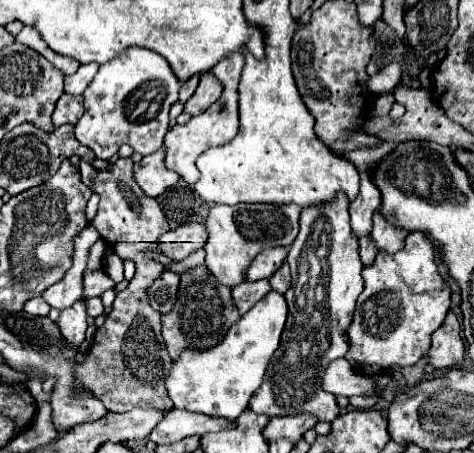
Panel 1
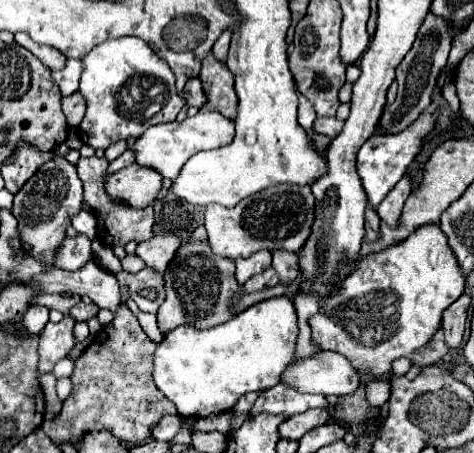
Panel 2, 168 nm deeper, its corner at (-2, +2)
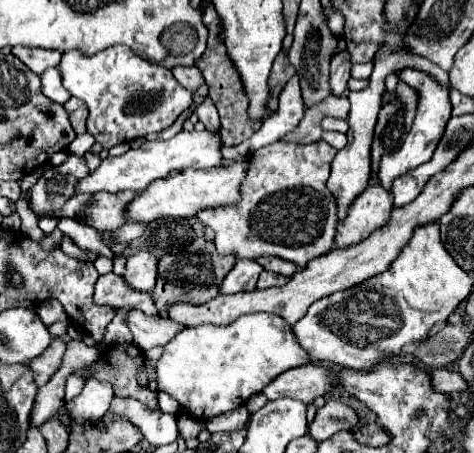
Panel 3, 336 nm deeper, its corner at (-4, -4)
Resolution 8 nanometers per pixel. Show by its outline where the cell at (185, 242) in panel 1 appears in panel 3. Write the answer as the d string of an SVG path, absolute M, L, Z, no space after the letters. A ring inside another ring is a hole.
M138 252L128 258L124 278L134 290L152 292L156 276L158 276L158 258L152 252Z

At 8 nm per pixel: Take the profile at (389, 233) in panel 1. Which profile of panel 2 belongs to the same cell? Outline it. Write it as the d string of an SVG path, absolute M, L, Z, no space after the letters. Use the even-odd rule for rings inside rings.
M404 176L390 192L388 196L380 202L380 206L376 208L380 220L384 220L388 226L398 226L398 218L400 218L400 212L402 212L402 206L408 198L412 190L412 176Z

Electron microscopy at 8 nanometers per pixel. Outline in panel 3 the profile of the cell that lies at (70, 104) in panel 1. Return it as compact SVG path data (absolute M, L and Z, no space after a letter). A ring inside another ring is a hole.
M70 98L64 104L66 112L70 114L70 122L76 134L84 134L86 132L86 118L88 118L88 108L78 100L78 98Z

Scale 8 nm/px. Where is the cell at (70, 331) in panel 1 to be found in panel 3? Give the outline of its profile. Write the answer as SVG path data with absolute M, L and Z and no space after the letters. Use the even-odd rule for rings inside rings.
M54 338L50 342L50 346L40 354L36 356L32 362L30 362L30 368L34 370L34 382L38 386L44 386L54 374L56 370L60 368L62 364L62 356L64 356L64 350L66 350L66 342L62 338Z

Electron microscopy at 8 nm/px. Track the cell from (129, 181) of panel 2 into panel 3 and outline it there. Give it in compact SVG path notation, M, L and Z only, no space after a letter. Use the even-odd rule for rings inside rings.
M122 190L118 194L98 192L86 210L88 226L100 232L114 232L128 222L126 208L138 196L134 190Z

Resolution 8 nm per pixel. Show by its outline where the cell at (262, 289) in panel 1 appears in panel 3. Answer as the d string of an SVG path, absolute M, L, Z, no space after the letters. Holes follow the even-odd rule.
M264 270L264 272L260 274L260 278L258 278L256 288L258 288L258 290L264 290L264 288L272 288L272 286L282 286L284 282L286 282L286 278L284 278L284 276Z

